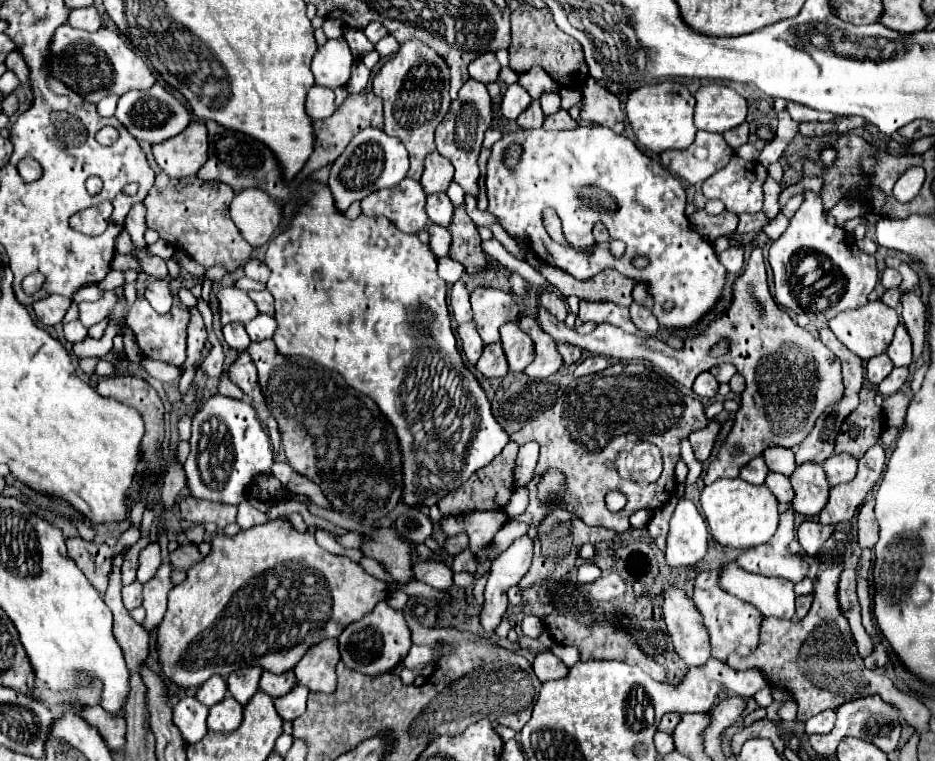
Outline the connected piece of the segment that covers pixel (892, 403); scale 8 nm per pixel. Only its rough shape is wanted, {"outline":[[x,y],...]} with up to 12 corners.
{"outline":[[895,393],[883,401],[887,425],[901,429],[909,395]]}

